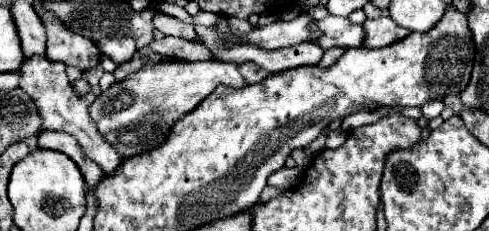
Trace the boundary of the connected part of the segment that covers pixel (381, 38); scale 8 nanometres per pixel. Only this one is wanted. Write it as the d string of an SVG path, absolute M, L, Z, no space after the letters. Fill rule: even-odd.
M368 18L364 22L364 28L366 28L366 40L364 40L366 48L384 48L410 34L408 28L394 24L394 20L390 18L378 18L378 20Z

